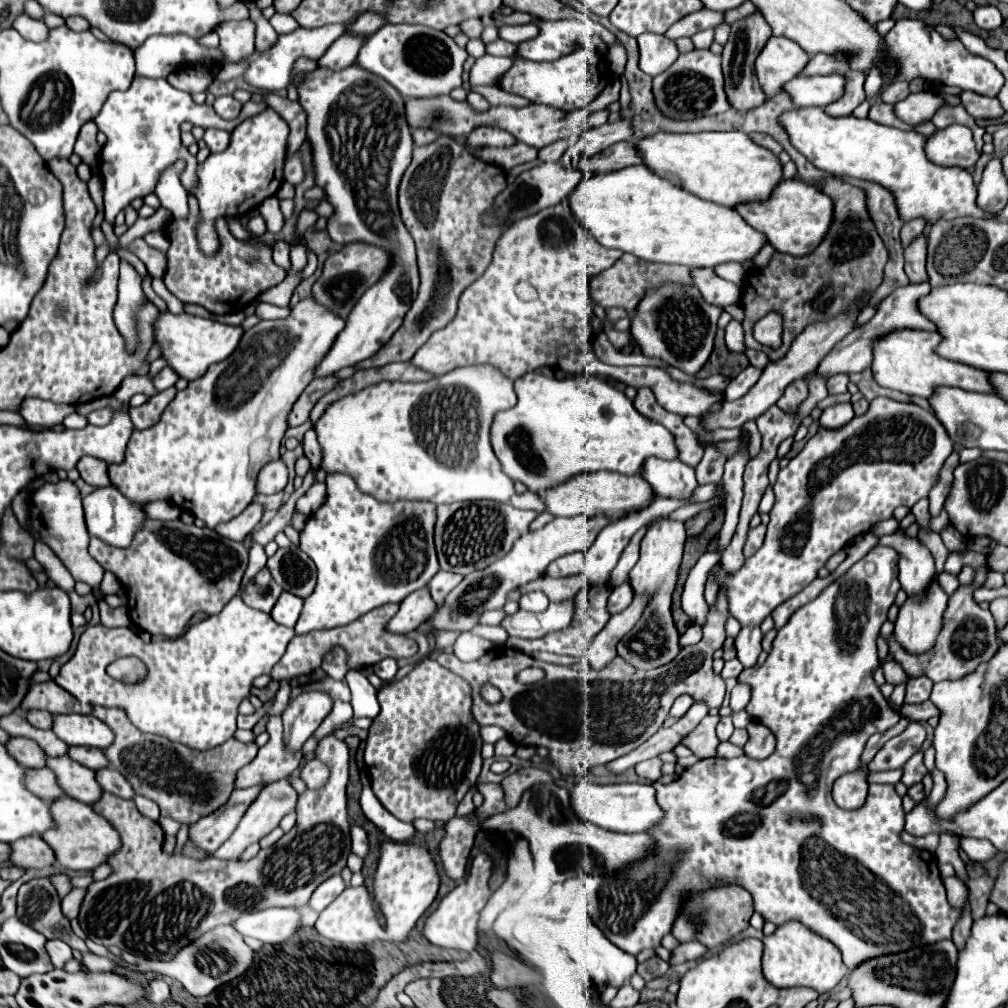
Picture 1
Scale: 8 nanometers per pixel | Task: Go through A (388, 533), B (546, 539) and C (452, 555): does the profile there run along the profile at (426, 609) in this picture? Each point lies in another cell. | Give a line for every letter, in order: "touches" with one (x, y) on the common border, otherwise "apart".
A: touches (410, 593)
B: touches (431, 614)
C: apart

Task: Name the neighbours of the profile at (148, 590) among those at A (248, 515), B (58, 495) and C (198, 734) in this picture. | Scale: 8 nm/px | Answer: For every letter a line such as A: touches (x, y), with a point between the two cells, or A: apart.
A: touches (227, 537)
B: touches (93, 557)
C: touches (238, 589)

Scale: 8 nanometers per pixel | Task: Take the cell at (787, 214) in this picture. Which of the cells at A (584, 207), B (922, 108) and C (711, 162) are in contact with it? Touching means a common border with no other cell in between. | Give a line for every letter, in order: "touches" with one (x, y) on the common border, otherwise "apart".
A: touches (750, 225)
B: apart
C: touches (763, 200)

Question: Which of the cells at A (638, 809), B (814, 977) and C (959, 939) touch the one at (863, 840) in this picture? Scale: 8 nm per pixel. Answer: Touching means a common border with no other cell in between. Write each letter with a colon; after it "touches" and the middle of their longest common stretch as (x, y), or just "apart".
A: touches (659, 805)
B: touches (820, 936)
C: touches (956, 923)

